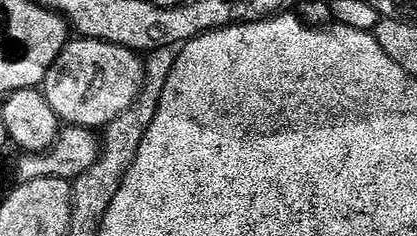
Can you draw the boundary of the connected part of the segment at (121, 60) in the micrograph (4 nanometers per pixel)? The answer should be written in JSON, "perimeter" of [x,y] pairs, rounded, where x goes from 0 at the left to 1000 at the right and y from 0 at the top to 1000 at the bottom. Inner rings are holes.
{"perimeter":[[[175,161],[108,318],[103,403],[139,513],[242,551],[324,432],[345,356],[348,254],[331,225],[245,169]]]}

